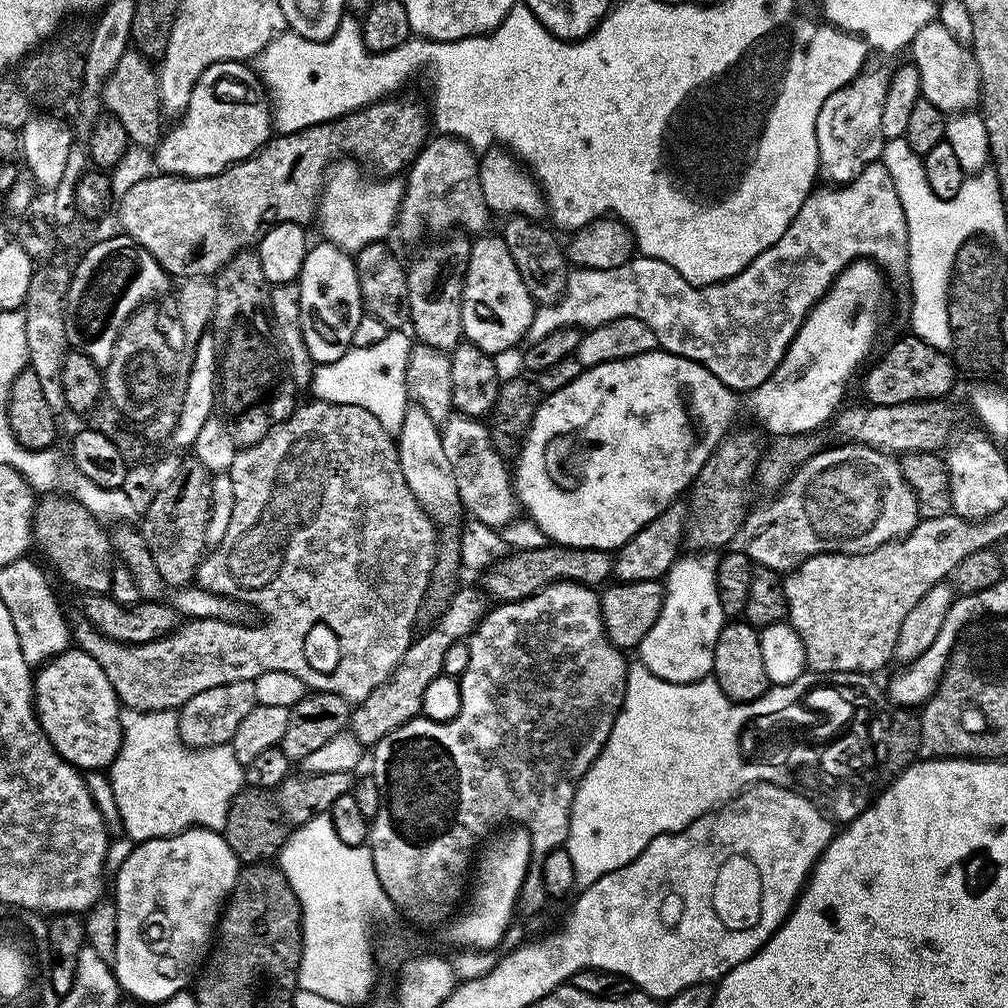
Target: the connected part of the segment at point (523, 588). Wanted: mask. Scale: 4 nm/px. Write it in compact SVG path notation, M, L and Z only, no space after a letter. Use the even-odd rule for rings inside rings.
M548 542L542 548L516 550L497 560L483 573L482 588L496 602L525 600L538 594L546 586L563 580L575 584L604 586L609 583L613 572L614 556L611 551L602 548L562 548L558 544Z

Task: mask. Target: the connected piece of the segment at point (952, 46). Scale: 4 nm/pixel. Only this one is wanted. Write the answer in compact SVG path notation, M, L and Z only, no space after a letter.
M932 20L921 26L910 45L911 63L920 71L923 99L948 114L975 109L980 100L980 75L976 57L969 54L965 45L963 48L957 40L946 26L938 20Z

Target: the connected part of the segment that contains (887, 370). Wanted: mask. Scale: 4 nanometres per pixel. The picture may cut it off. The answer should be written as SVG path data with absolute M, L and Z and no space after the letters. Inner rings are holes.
M906 336L896 341L865 374L862 394L871 406L892 406L922 400L940 400L953 388L958 370L949 353Z

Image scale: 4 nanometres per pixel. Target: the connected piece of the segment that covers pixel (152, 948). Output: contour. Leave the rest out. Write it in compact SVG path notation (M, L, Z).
M192 827L176 836L158 837L135 845L130 856L114 872L118 918L114 971L121 993L128 995L129 992L144 1004L160 1006L193 983L214 943L220 914L228 903L241 867L223 835L208 828Z

